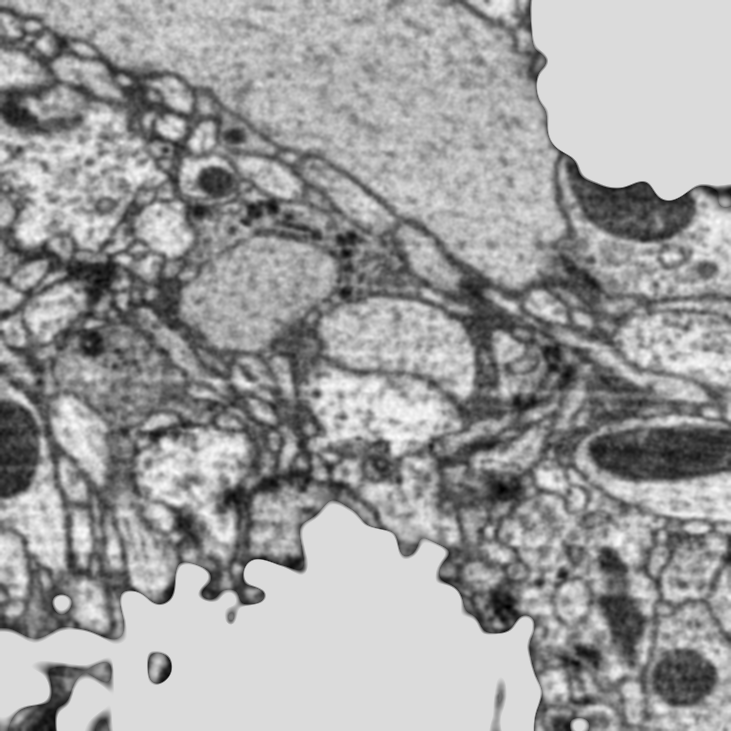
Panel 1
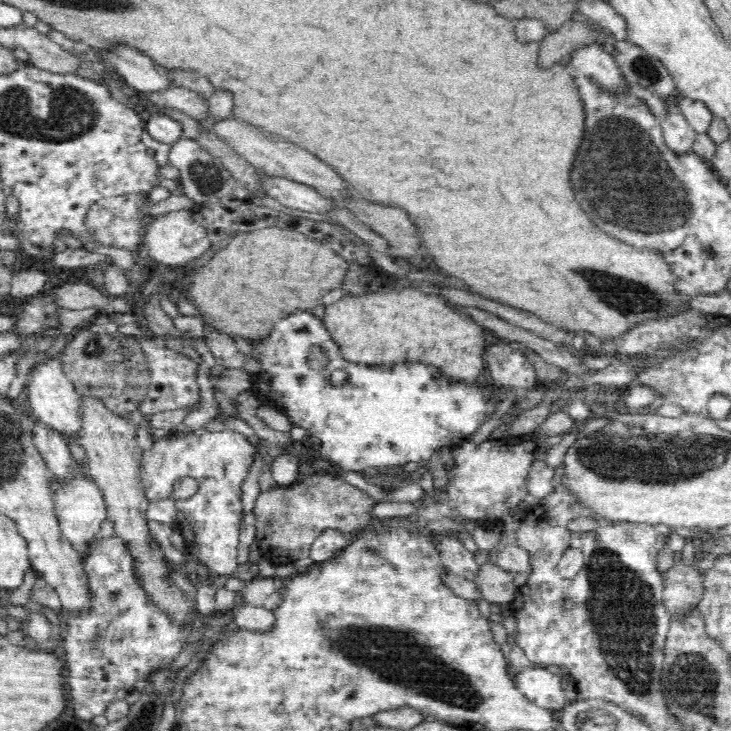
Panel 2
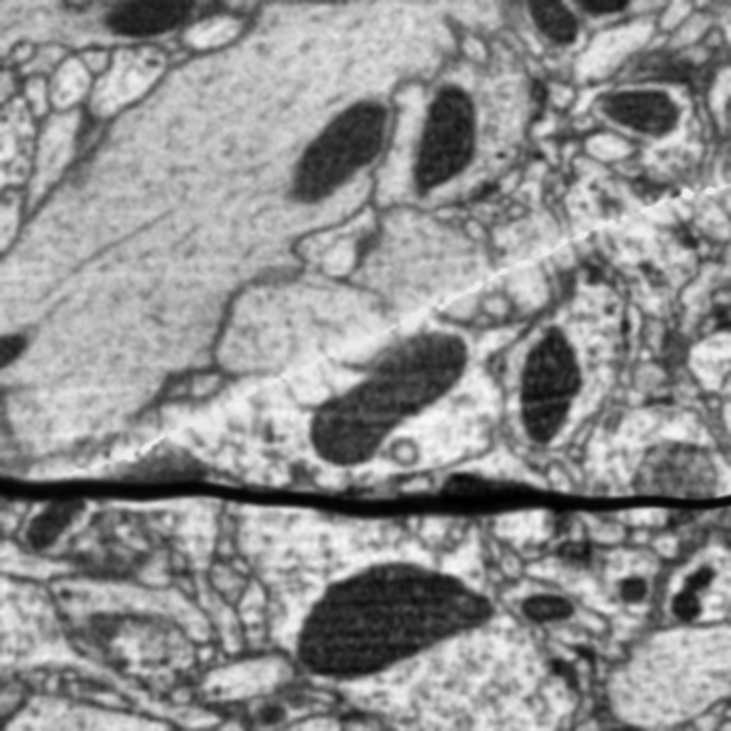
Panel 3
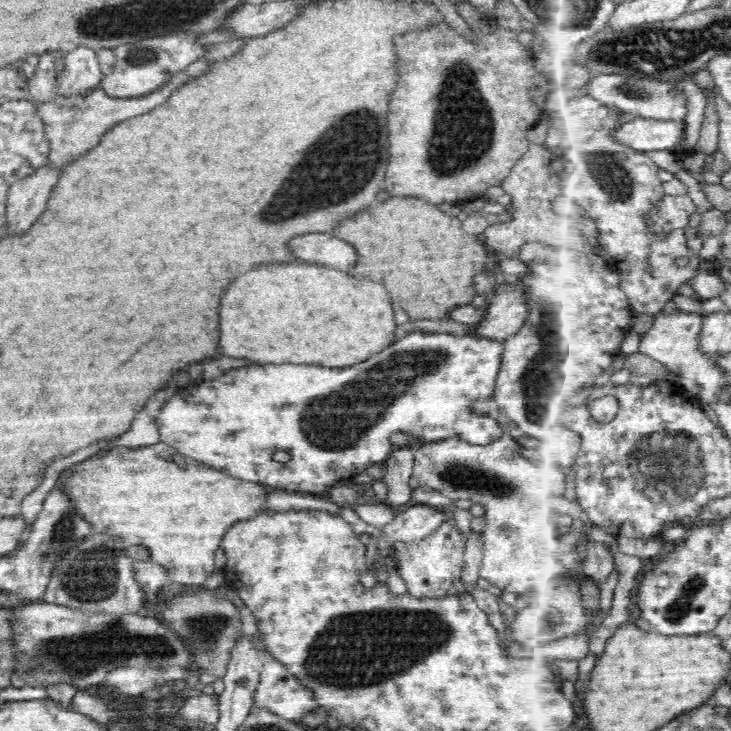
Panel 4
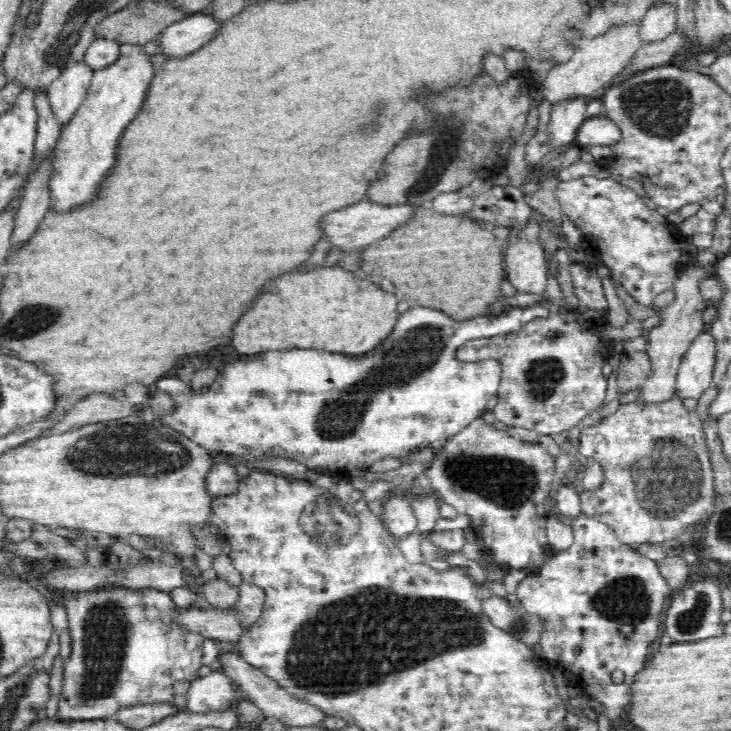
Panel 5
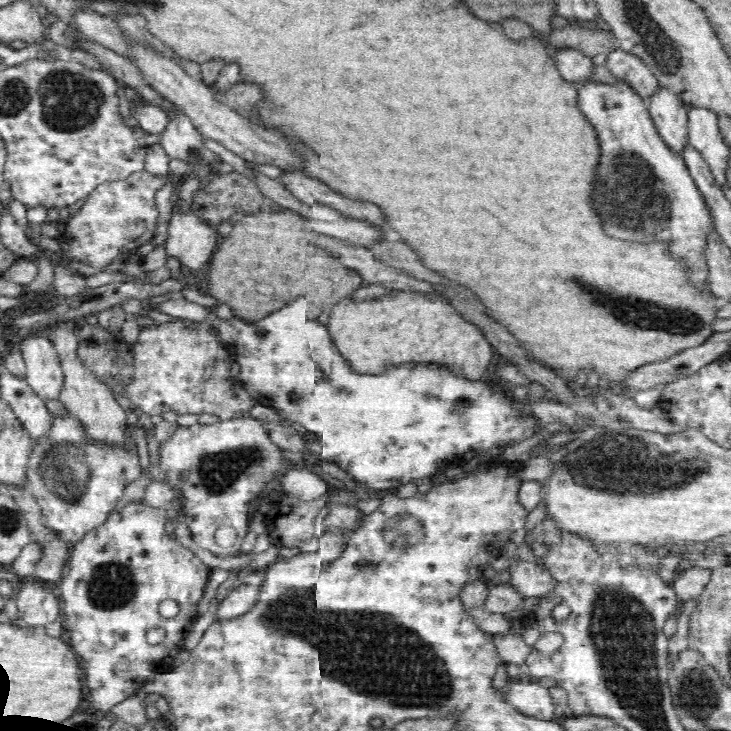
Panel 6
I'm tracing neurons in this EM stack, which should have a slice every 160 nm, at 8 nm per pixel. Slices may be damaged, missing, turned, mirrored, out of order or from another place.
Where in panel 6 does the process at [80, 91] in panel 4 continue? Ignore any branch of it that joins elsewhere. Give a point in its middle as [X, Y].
[669, 114]

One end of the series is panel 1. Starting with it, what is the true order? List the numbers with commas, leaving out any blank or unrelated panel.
1, 2, 6, 5, 3, 4

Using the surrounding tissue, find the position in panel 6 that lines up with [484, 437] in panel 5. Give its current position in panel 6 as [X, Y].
[246, 425]

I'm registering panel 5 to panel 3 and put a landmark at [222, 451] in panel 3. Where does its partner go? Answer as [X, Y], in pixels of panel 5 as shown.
[215, 436]

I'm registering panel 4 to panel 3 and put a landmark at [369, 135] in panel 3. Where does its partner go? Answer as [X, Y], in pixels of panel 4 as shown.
[376, 135]

